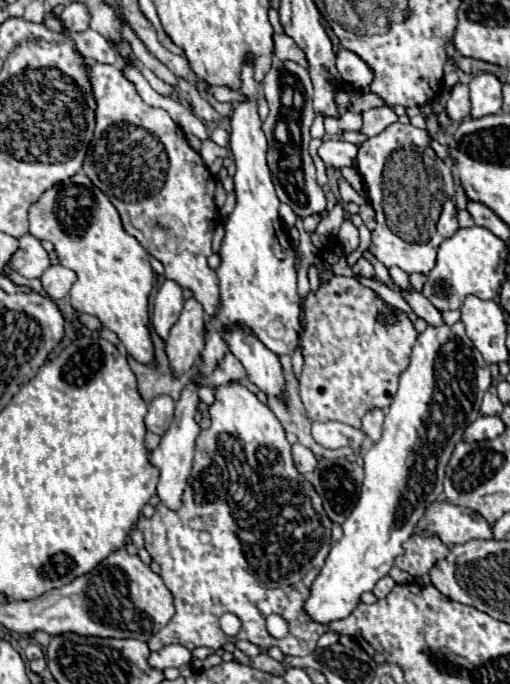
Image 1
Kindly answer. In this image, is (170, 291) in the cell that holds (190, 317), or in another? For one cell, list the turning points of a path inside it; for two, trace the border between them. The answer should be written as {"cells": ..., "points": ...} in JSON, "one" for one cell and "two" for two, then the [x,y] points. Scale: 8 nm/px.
{"cells":"two","points":[[165,340],[168,338],[172,325],[174,325],[174,323],[176,323],[176,321],[178,320],[178,317],[182,312],[185,300]]}

